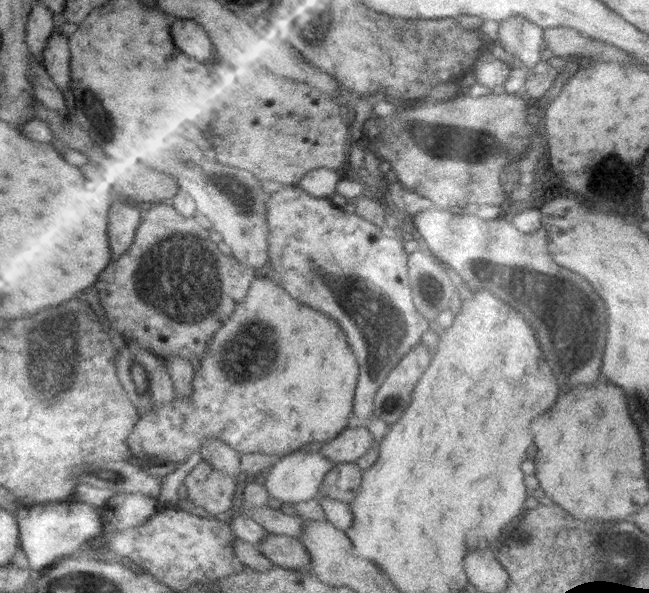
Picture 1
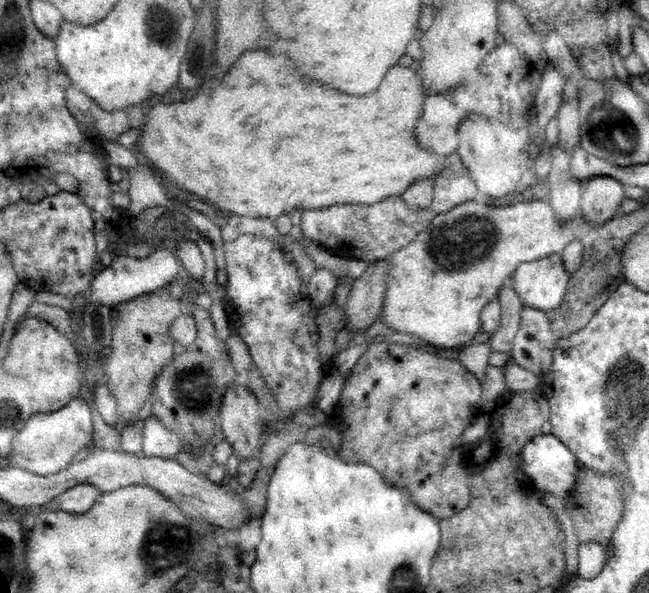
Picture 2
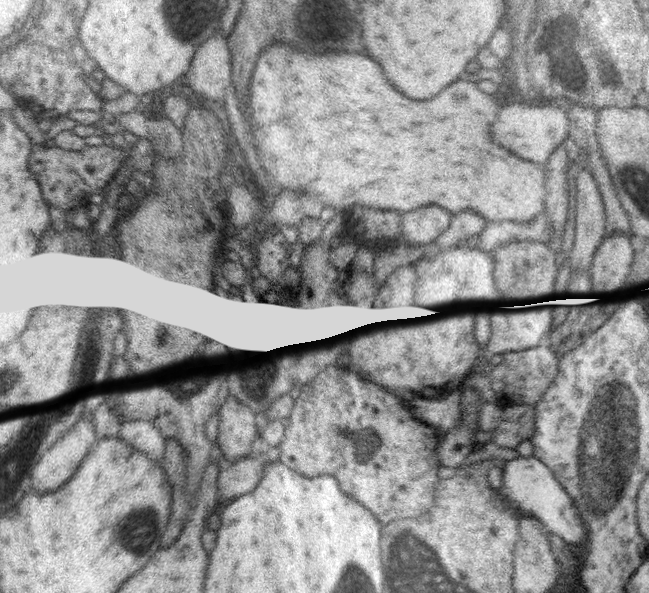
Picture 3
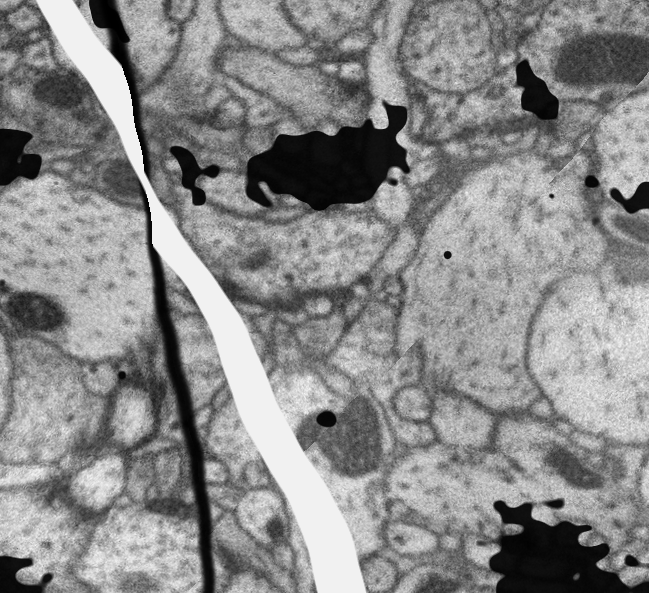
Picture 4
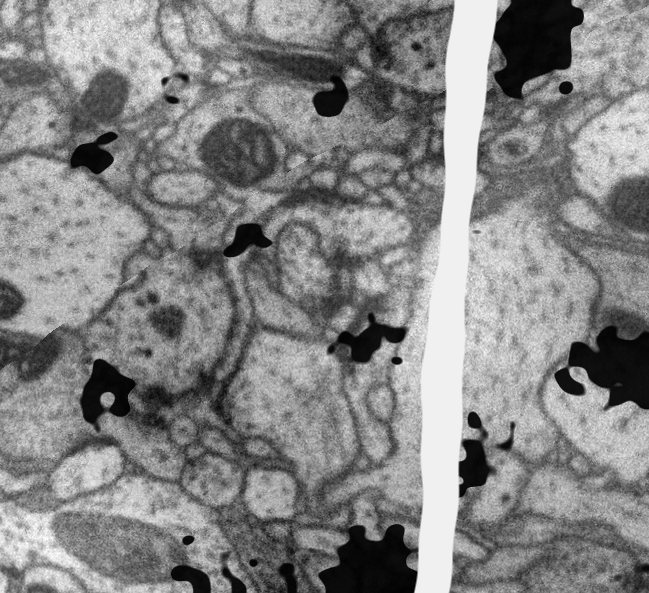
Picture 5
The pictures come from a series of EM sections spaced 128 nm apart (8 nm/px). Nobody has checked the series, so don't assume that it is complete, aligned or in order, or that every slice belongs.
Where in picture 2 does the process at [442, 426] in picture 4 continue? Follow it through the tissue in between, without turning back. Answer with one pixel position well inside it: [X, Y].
[438, 132]

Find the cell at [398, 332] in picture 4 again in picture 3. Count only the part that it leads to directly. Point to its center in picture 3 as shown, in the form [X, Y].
[345, 128]

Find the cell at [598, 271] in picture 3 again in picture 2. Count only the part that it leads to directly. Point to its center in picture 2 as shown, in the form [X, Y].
[438, 286]

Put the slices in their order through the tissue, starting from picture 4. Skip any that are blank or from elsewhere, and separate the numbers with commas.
4, 2, 5, 3, 1

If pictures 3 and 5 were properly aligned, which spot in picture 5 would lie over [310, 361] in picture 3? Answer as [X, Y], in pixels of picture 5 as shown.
[248, 267]

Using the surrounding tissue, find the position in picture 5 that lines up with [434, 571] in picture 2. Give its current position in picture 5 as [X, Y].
[11, 335]

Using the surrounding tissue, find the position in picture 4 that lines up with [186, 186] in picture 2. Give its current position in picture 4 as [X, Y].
[467, 196]

